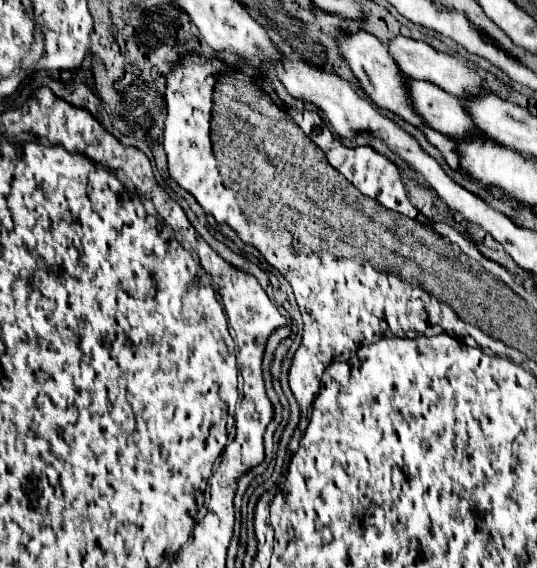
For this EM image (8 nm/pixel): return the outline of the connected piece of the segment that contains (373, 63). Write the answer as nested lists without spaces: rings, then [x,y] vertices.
[[[335,27],[335,29],[333,29],[333,41],[335,41],[335,45],[337,45],[341,57],[345,59],[347,67],[351,69],[351,73],[353,73],[355,79],[359,81],[361,89],[369,95],[369,99],[371,99],[375,105],[379,105],[379,107],[383,107],[383,109],[389,109],[389,111],[397,113],[399,117],[403,117],[405,121],[409,121],[409,123],[417,125],[419,129],[423,129],[425,135],[427,135],[427,139],[429,139],[429,143],[433,143],[433,145],[445,155],[447,163],[449,163],[453,169],[459,169],[459,161],[457,161],[457,153],[455,153],[453,143],[451,143],[445,135],[439,135],[437,131],[431,131],[425,123],[421,123],[421,119],[415,115],[415,111],[411,111],[411,105],[407,103],[407,99],[403,99],[403,85],[401,85],[401,83],[403,83],[403,73],[395,67],[395,61],[387,55],[387,49],[383,47],[383,43],[381,43],[375,35],[371,35],[371,33],[367,33],[367,31],[361,31],[361,29],[359,29],[357,33],[351,33],[351,31],[343,29],[343,27]]]

